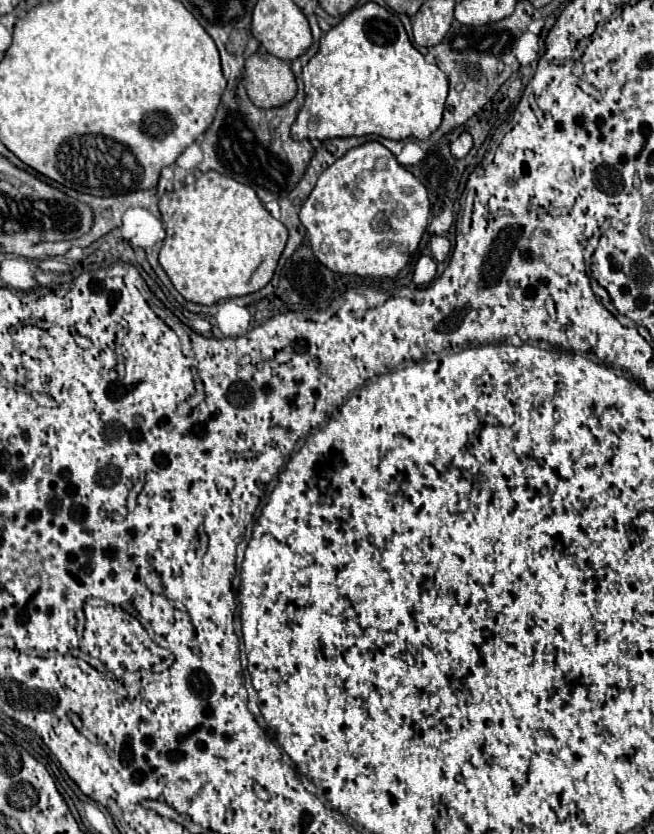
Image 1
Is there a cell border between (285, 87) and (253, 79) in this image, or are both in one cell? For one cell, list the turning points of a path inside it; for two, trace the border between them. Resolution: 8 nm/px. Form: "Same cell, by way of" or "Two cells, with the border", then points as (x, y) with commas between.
Same cell, by way of (257, 77)

